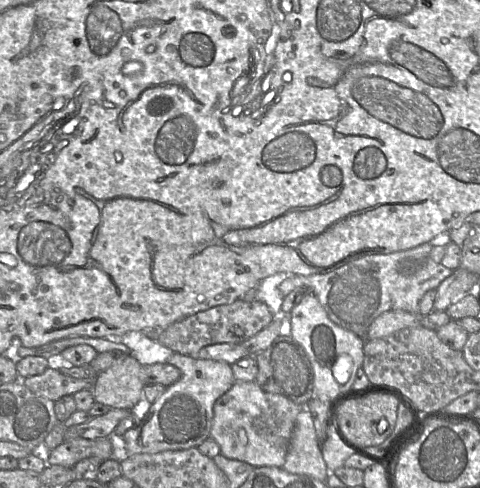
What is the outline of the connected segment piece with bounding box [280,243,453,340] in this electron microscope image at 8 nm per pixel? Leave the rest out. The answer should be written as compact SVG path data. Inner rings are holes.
M424 243L421 248L420 262L405 262L406 251L398 251L387 255L361 255L353 256L337 269L312 275L290 275L280 284L280 292L285 297L293 290L300 287L308 287L318 298L320 304L327 312L328 317L338 326L351 331L361 338L365 338L371 323L382 313L391 310L403 310L413 314L419 314L419 303L426 292L436 290L439 285L448 278L453 270L444 267L430 258L431 243Z

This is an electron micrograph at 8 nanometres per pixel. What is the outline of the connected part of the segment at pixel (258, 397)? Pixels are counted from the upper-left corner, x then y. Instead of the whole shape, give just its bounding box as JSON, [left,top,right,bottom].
[210,382,306,467]

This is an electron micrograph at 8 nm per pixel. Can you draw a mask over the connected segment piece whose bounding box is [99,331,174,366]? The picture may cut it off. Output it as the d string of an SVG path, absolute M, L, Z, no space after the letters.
M130 331L120 335L99 337L129 348L128 355L136 359L142 366L156 363L167 363L174 352L142 331Z

